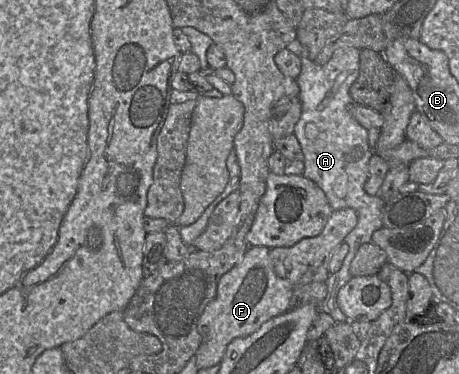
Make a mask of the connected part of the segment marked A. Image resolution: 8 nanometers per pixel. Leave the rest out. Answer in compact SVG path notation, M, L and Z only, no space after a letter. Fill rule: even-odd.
M302 47L301 72L296 82L299 87L301 115L293 134L296 136L302 152L303 176L314 181L325 193L332 210L354 209L358 215L355 228L345 237L349 246L340 270L330 274L327 284L327 296L319 306L319 310L329 314L336 323L348 321L340 309L337 296L340 289L352 278L350 265L362 244L372 243L372 235L383 228L385 201L378 195L366 193L364 184L368 178L368 163L374 154L368 142L368 130L360 125L350 114L349 107L353 103L350 87L359 75L360 50L355 47L339 48L334 51L325 65L318 65L309 59L307 51ZM307 123L314 123L318 128L318 136L310 139L305 133Z

